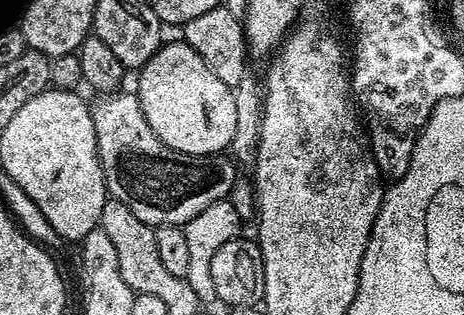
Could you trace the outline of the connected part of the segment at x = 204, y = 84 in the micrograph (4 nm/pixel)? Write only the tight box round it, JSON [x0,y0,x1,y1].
[135,38,237,156]

